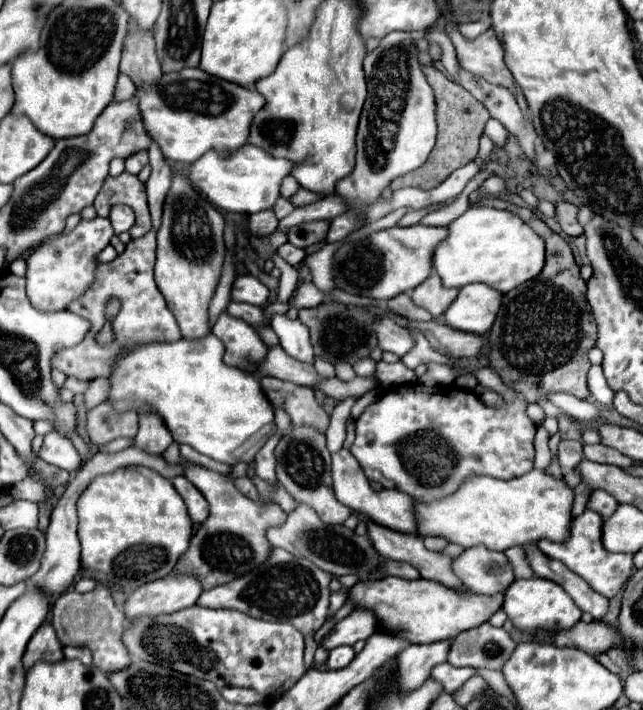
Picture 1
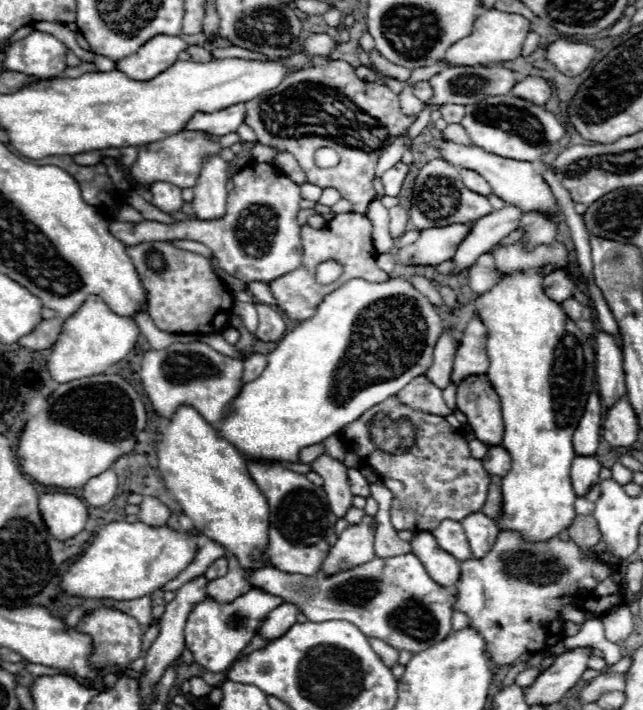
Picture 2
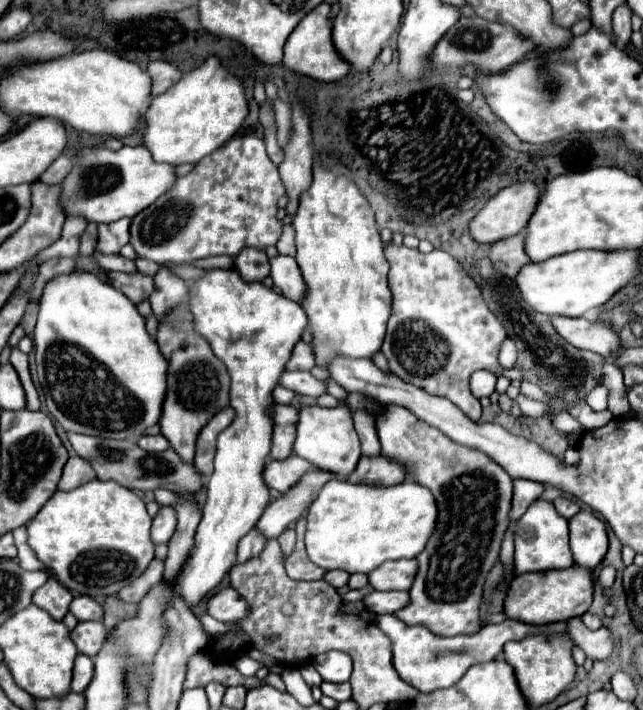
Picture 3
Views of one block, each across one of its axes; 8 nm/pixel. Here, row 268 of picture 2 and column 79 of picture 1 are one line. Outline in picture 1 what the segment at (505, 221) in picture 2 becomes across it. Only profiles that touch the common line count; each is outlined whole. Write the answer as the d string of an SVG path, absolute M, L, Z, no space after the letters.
M52 430L44 436L40 458L44 462L54 464L58 468L64 468L68 472L76 472L82 464L82 458L80 458L78 450L74 448L74 444L56 430Z

